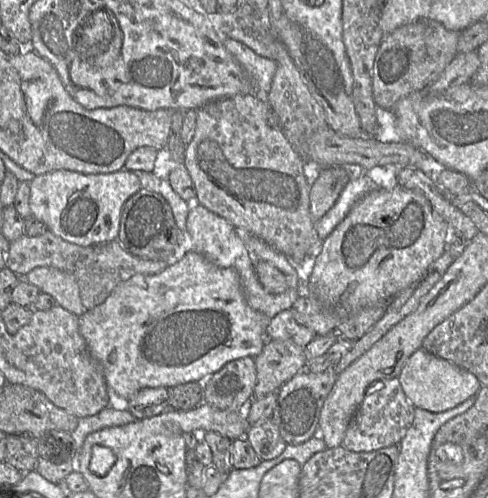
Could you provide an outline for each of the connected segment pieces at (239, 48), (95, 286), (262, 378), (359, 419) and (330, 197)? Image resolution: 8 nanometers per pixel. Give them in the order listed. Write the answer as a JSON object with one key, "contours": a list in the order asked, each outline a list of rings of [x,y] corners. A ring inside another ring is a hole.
{"contours":[[[[224,38],[223,43],[253,81],[255,94],[267,99],[277,69],[275,60],[262,57],[245,44],[231,38]]],[[[46,230],[38,236],[23,234],[10,242],[5,266],[19,277],[26,276],[37,267],[53,267],[75,276],[82,304],[90,310],[102,304],[111,292],[122,282],[137,274],[157,274],[169,264],[165,260],[149,260],[137,257],[120,244],[116,239],[92,246],[80,246]]],[[[271,339],[254,357],[256,384],[253,399],[277,391],[298,372],[306,369],[305,349],[287,340]]],[[[399,378],[385,379],[370,386],[345,432],[342,446],[353,452],[371,452],[399,445],[413,423],[415,407],[406,397]]],[[[344,166],[320,168],[309,192],[310,213],[315,223],[335,204],[349,180],[349,173]]]]}

